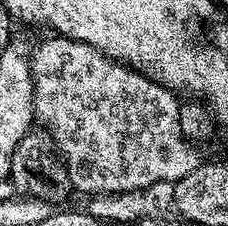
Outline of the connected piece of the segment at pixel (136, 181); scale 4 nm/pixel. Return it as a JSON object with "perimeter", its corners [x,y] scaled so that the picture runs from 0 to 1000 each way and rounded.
{"perimeter":[[[263,159],[215,164],[232,168],[140,208],[127,261],[127,296],[145,323],[145,513],[189,571],[232,606],[232,642],[268,712],[285,721],[294,761],[311,779],[311,814],[342,863],[355,854],[373,858],[368,867],[421,867],[430,858],[592,850],[610,832],[645,832],[684,805],[781,805],[803,796],[803,779],[838,779],[838,761],[855,761],[855,743],[873,730],[868,650],[794,597],[785,566],[794,451],[763,403],[697,376],[658,332],[579,292],[553,292],[544,274],[513,274],[500,257],[478,257],[452,230],[434,230],[382,195]]]}

